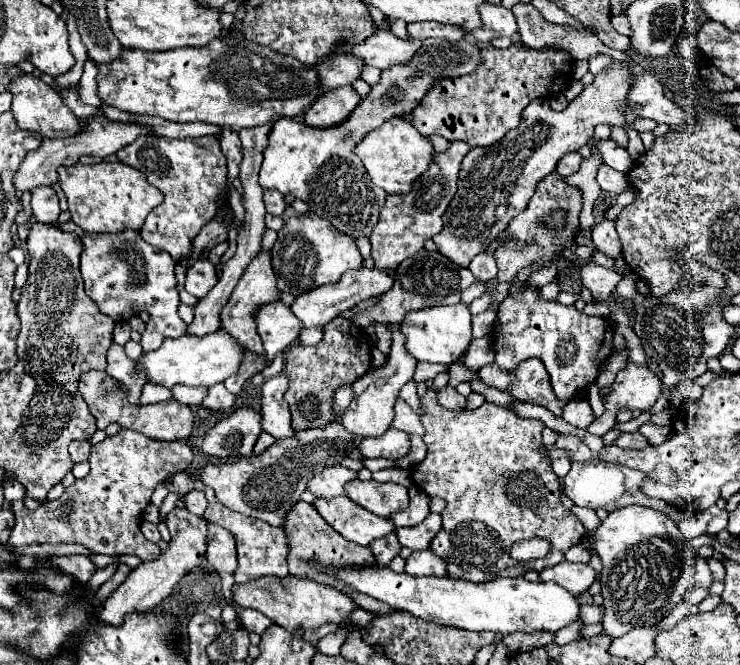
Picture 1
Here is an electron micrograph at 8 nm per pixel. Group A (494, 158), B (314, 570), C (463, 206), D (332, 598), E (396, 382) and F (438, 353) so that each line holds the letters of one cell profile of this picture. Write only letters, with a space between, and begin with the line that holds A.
A C
B
D
E
F

